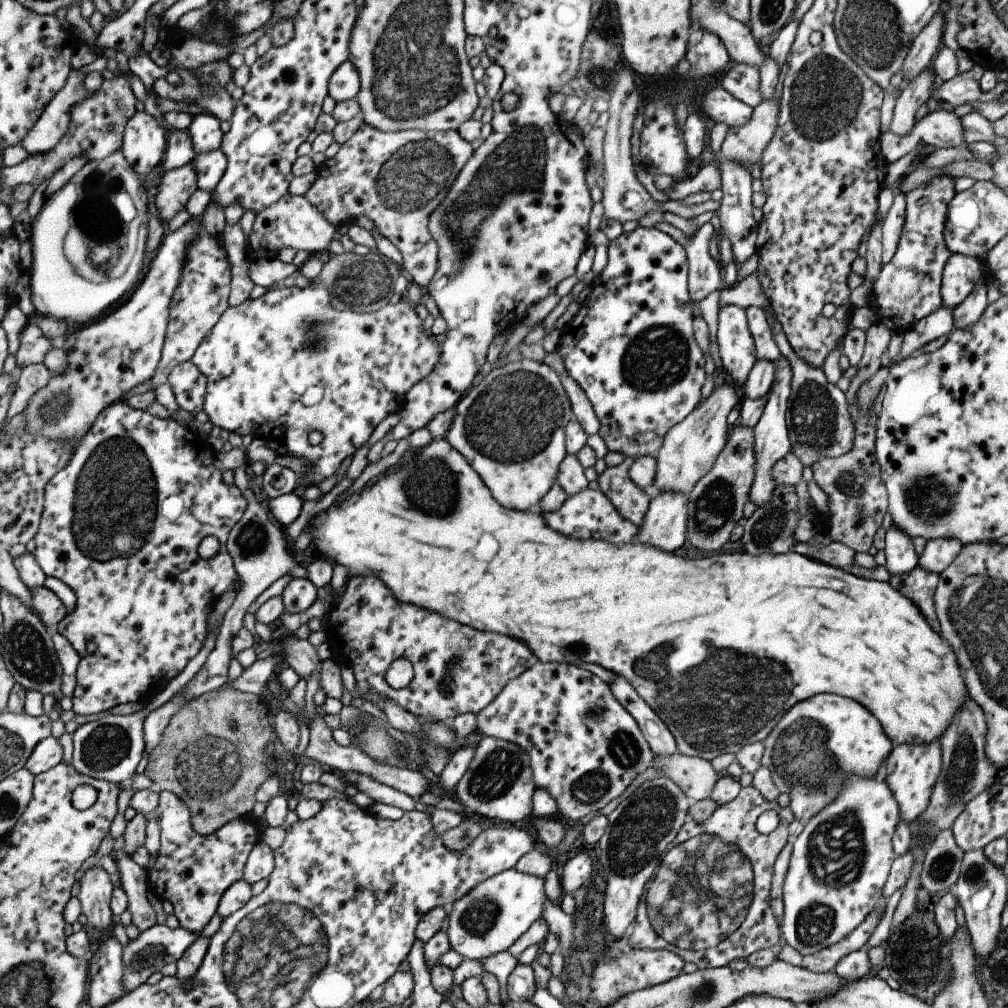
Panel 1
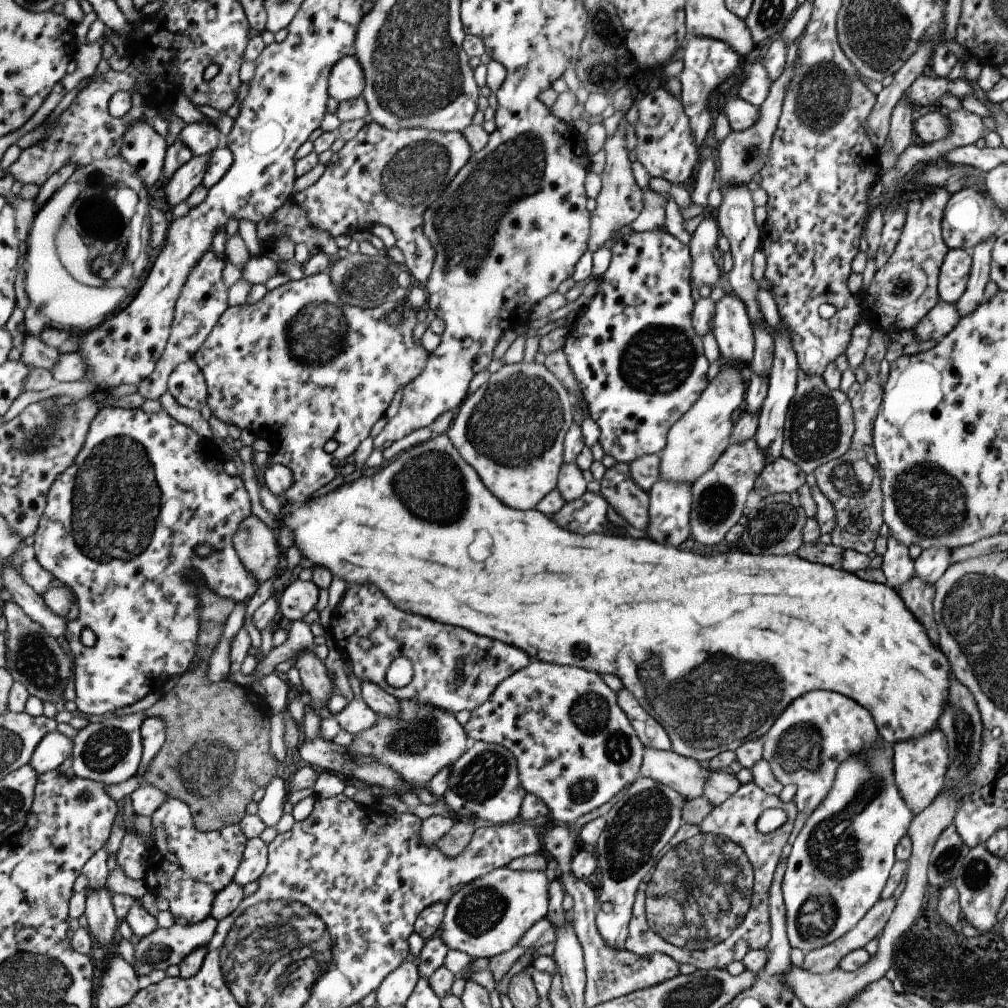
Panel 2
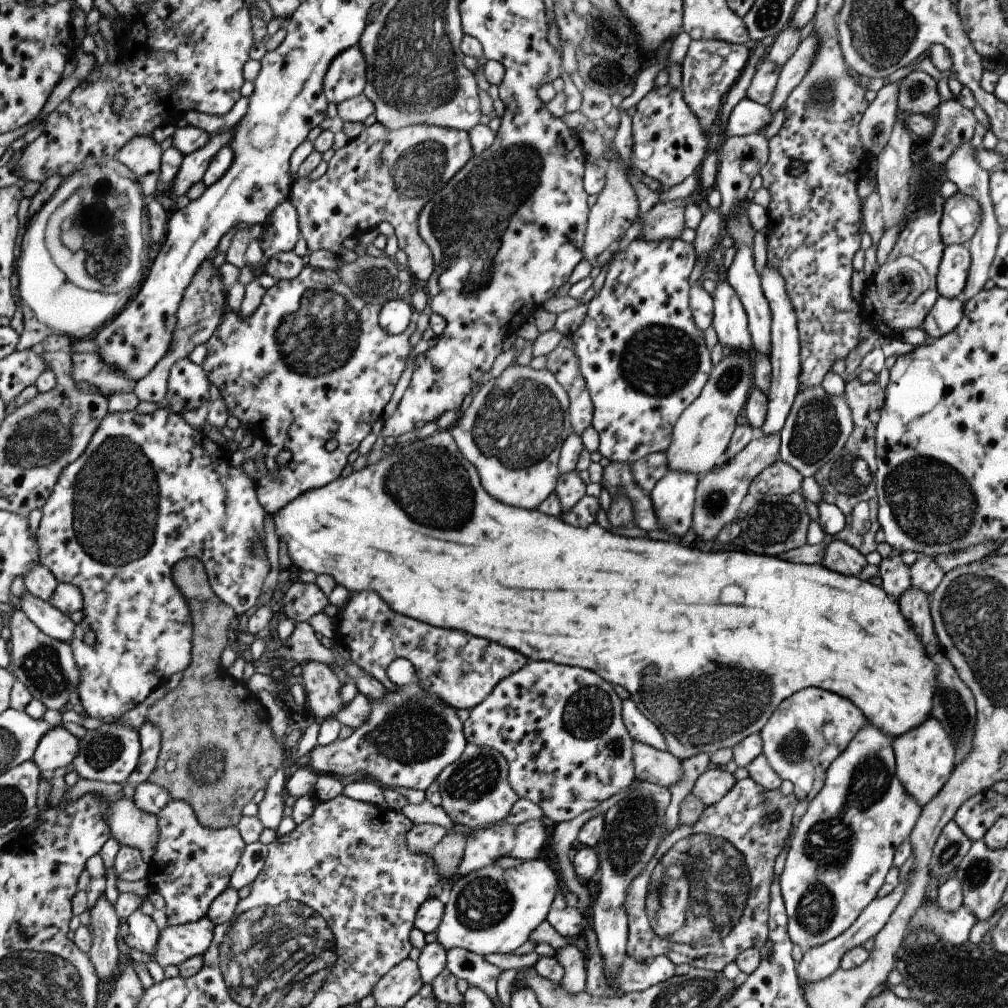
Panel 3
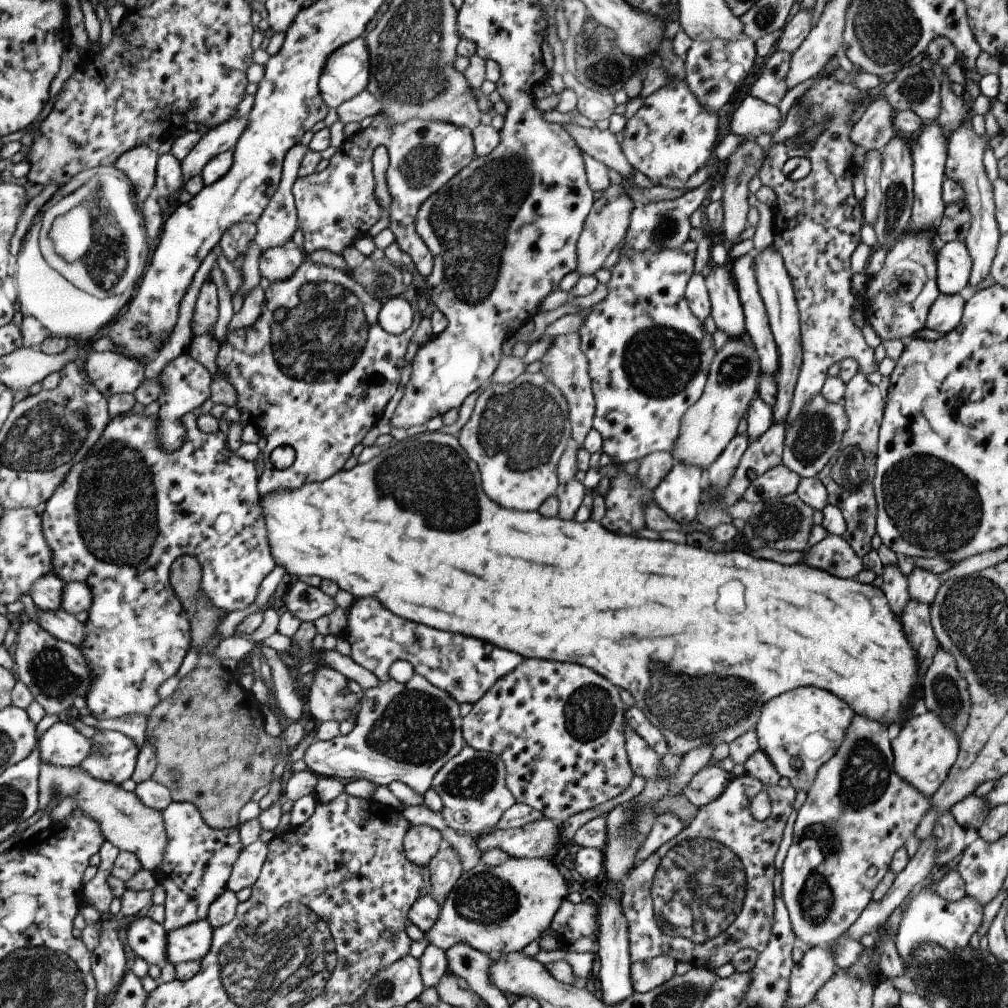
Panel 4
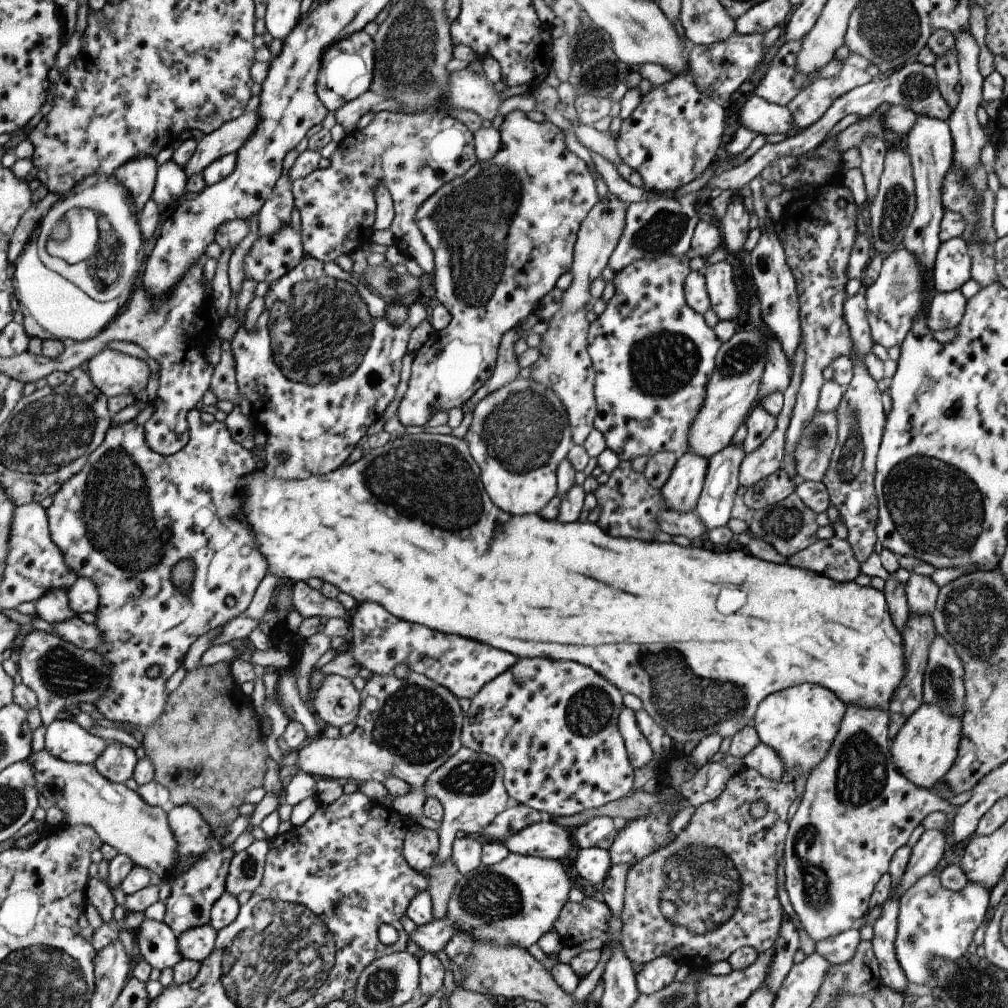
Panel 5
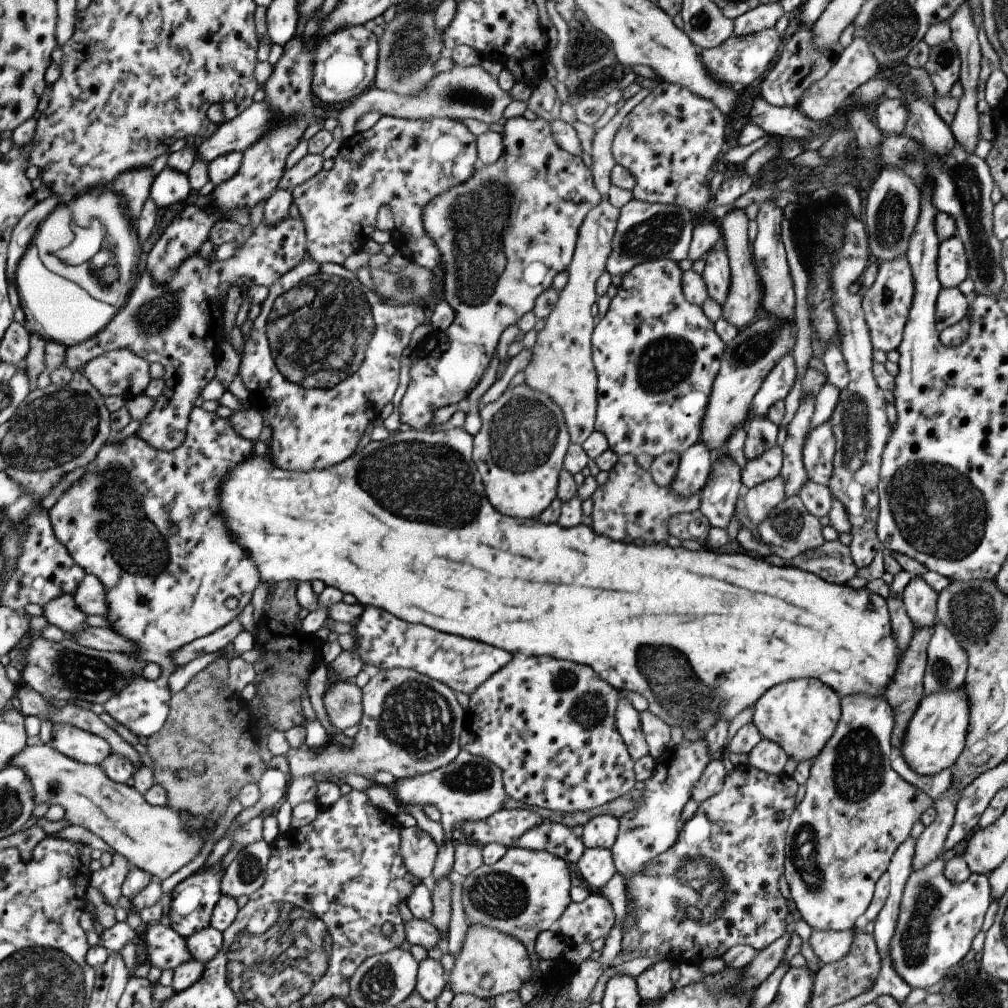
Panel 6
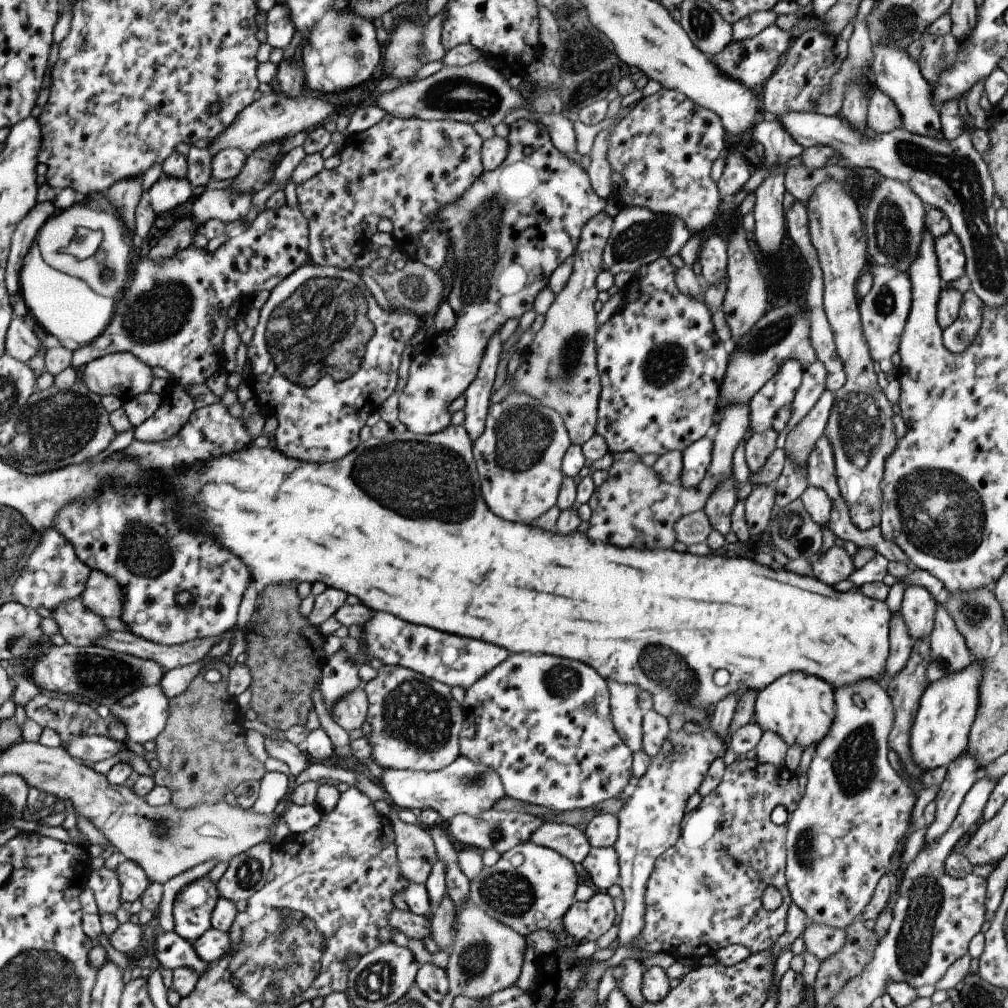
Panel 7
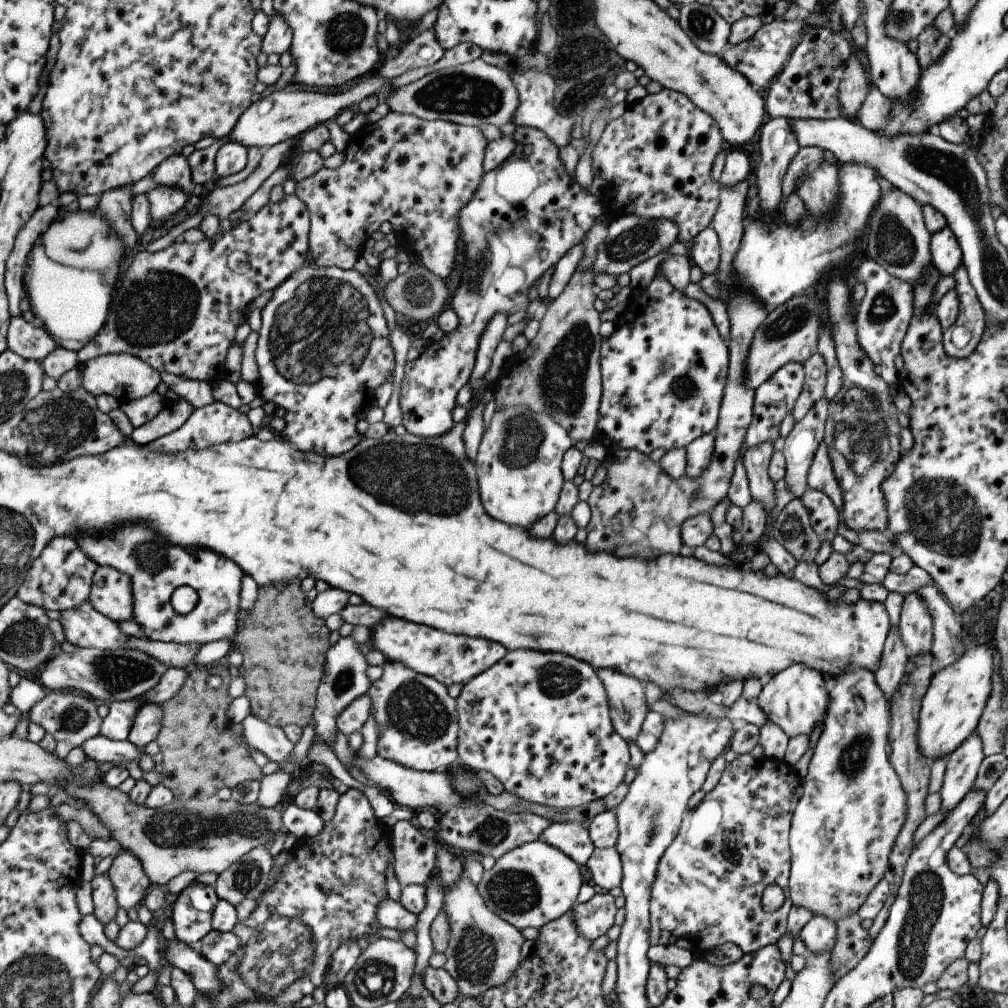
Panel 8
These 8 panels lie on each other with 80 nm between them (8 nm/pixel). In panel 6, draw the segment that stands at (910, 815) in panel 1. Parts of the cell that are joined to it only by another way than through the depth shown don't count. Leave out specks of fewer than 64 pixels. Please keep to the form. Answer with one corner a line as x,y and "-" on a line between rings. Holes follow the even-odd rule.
964,686
954,691
939,691
923,696
907,722
904,737
898,748
905,764
920,777
933,776
945,768
950,768
963,750
968,716

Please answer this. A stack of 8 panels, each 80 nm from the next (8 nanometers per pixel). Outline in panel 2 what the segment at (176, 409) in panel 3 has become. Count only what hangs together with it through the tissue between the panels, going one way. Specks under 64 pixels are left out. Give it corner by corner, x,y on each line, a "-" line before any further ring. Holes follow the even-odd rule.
193,359
180,362
168,374
166,388
181,406
201,410
206,404
207,391
203,375

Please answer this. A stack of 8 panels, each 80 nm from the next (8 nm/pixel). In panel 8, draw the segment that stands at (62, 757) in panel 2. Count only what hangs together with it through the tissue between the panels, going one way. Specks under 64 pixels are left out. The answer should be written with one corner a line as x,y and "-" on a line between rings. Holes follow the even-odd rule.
103,733
86,740
80,747
86,757
98,763
119,762
121,760
137,762
137,756
141,753
136,746
129,742
129,739
114,741
107,738

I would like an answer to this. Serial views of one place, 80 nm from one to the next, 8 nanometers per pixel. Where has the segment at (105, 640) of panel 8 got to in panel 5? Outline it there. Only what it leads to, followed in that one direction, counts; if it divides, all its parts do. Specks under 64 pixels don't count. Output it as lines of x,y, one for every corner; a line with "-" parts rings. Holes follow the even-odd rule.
62,588
49,589
36,600
36,613
49,624
61,623
71,617
77,617
69,606
68,591

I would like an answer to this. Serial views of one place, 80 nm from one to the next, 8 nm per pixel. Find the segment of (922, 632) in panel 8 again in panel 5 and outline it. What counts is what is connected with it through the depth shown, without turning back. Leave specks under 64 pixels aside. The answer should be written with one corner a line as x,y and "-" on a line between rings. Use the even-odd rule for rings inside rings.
910,573
904,584
904,591
909,613
931,614
938,595
938,587
933,580
928,576

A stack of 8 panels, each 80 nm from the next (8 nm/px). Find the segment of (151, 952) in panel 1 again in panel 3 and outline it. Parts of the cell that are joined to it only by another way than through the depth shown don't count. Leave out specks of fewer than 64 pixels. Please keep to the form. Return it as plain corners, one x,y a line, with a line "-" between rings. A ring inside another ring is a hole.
207,917
182,925
168,925
160,929
159,940
152,953
143,953
142,962
157,962
164,969
195,955
202,955
212,939
214,924

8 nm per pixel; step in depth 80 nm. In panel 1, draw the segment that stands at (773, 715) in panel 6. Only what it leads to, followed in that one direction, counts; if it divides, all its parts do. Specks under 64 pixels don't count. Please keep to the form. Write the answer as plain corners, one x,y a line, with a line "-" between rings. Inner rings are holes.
817,694
793,705
762,740
762,745
760,766
770,770
771,780
780,793
788,793
788,807
801,823
824,809
839,794
847,777
870,779
893,748
880,722
864,706
835,694

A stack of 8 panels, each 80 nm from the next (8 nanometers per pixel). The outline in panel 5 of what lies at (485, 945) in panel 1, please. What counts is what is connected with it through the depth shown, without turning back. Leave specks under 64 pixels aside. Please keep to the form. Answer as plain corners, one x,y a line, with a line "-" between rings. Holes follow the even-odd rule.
508,855
493,866
480,864
476,869
462,874
453,887
453,896
448,900
444,919
435,919
426,925
415,927
415,930
408,935
423,949
424,952
438,953
443,950
447,941
454,933
464,933
472,938
472,941
489,943
496,947
517,947
526,949
535,944
542,934
552,929
552,924
561,907
568,900
568,892
573,883
565,875
562,867
563,861
553,859
542,859
529,855

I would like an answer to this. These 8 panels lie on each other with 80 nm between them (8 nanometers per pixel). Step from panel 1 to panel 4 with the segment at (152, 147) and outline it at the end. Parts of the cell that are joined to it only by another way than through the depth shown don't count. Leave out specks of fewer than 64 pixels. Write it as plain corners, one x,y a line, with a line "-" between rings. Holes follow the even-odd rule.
139,145
135,149
129,149
115,164
132,184
137,202
143,202
153,193
157,159
155,151
145,145

